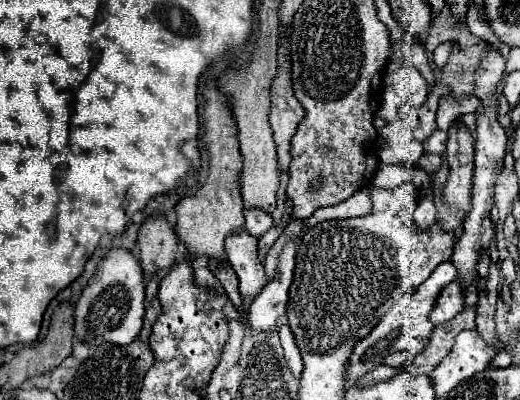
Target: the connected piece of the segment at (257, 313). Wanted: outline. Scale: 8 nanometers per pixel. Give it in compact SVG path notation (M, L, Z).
M290 240L280 252L278 274L262 288L262 292L254 298L248 312L248 322L254 330L270 330L278 324L278 316L286 314L288 288L292 284L294 274L294 256L296 242Z

